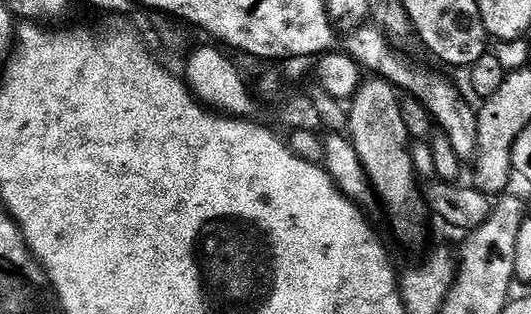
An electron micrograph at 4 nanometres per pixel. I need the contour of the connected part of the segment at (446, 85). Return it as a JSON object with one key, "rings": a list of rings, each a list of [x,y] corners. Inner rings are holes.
{"rings":[[[360,25],[348,35],[351,36],[347,39],[346,50],[361,68],[371,70],[371,73],[386,79],[400,92],[419,99],[437,124],[438,130],[451,138],[453,149],[459,157],[467,161],[474,156],[477,145],[477,111],[463,100],[462,93],[449,80],[442,79],[439,75],[430,75],[429,72],[422,71],[417,64],[410,63],[405,56],[398,55],[386,32],[375,25]]]}

